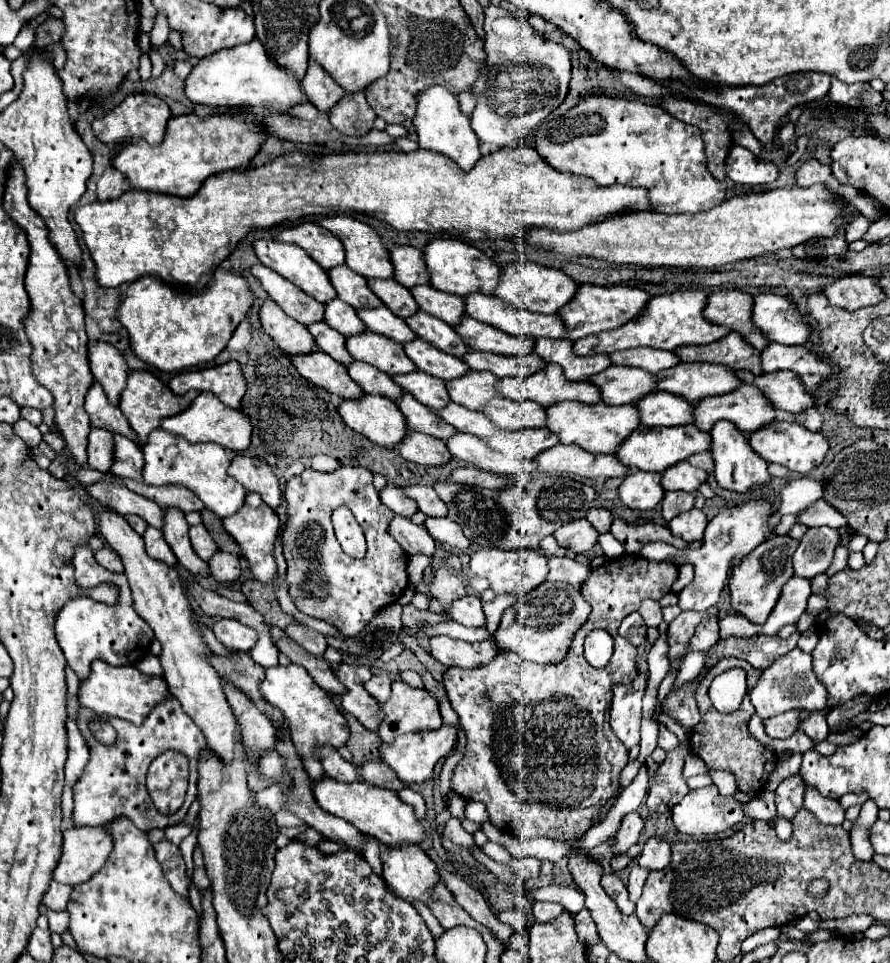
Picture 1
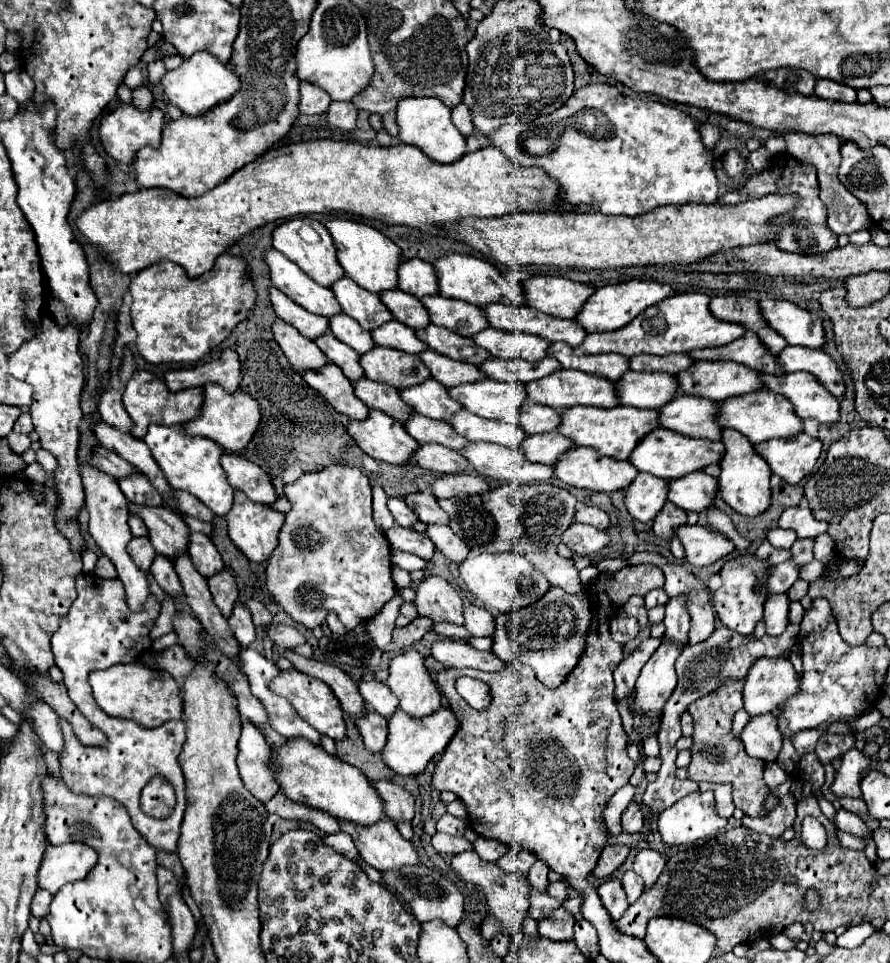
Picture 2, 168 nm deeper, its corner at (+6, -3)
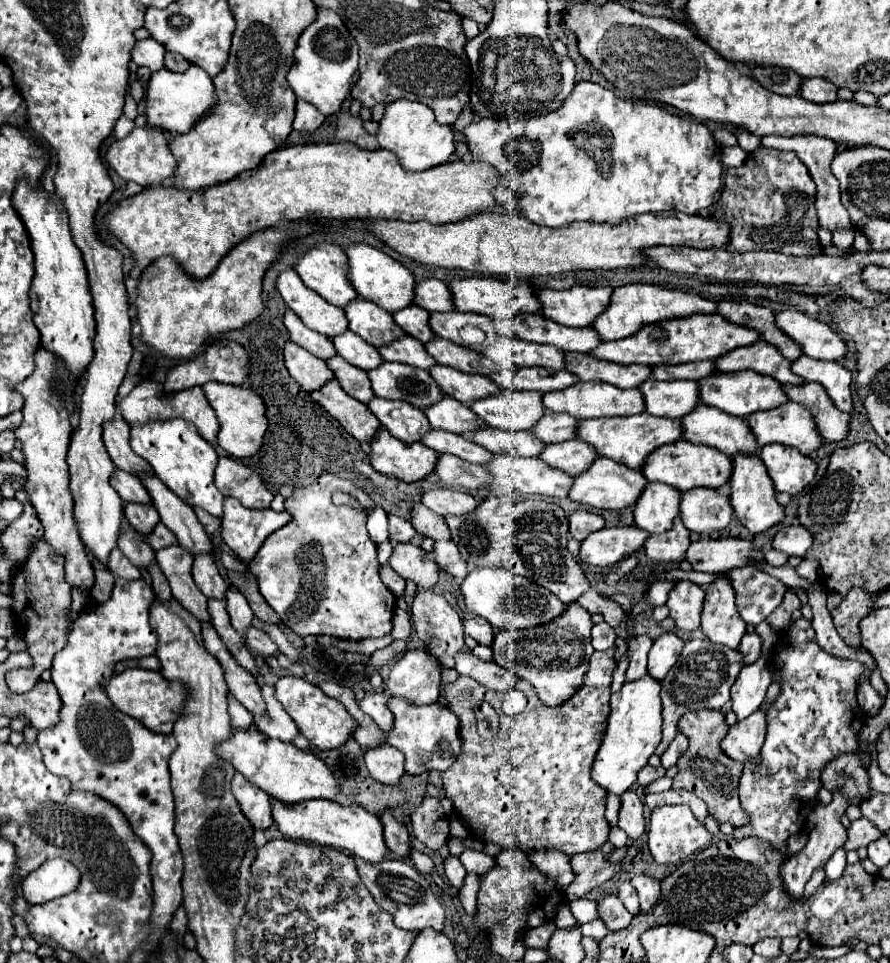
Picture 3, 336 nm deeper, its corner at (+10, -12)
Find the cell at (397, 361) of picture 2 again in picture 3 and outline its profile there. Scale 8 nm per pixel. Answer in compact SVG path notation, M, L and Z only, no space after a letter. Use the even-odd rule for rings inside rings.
M384 361L380 367L368 371L368 375L376 397L400 399L418 409L424 409L442 397L426 369Z

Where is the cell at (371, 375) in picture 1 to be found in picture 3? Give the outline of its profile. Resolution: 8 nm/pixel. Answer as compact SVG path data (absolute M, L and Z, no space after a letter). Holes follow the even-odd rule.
M370 399L368 401L368 409L378 417L378 421L382 423L384 429L390 431L390 435L398 437L400 441L404 443L414 443L414 441L420 441L420 437L424 437L424 433L430 431L430 423L428 419L424 417L424 413L420 409L416 409L414 405L408 405L404 401L388 401L388 399Z

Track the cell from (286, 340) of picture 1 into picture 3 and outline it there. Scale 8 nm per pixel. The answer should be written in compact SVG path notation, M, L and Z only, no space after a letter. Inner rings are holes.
M292 341L284 345L284 361L292 379L308 393L312 389L320 389L320 385L334 379L334 373L322 359L318 359L316 355L308 353Z

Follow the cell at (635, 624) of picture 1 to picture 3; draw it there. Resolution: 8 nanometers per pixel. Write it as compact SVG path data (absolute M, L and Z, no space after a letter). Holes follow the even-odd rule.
M598 623L592 627L592 647L596 651L612 649L616 643L616 629L608 623Z

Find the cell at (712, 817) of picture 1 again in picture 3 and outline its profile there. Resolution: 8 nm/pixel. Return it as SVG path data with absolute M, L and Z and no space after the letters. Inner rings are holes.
M670 805L670 807L658 807L652 811L650 817L650 833L648 833L648 847L652 857L658 863L672 863L682 857L692 855L698 849L706 849L712 841L712 833L700 825L700 821L692 815L688 805Z

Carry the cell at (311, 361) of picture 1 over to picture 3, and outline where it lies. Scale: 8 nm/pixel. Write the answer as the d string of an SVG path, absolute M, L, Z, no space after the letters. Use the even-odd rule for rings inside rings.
M336 379L312 391L310 397L318 405L322 405L358 441L370 441L380 427L380 421L372 417L368 407L354 397L348 397L348 393L344 393Z

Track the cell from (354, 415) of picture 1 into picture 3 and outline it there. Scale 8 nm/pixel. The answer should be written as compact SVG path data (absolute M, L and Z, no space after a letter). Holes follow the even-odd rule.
M380 427L370 441L368 457L370 465L378 473L412 483L434 471L432 465L436 465L438 453L424 447L422 443L402 443Z

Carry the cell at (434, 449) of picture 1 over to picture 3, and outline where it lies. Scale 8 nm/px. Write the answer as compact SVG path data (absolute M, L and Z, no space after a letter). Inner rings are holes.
M440 455L434 473L442 479L446 487L476 491L488 485L488 471L484 469L484 465L468 463L456 455Z

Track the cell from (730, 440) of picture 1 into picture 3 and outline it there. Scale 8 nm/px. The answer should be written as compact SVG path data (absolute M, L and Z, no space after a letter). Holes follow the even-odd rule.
M736 453L732 457L732 475L728 485L730 485L730 503L734 509L734 515L750 533L762 533L784 519L784 509L776 503L774 485L760 457L748 455L748 453Z

